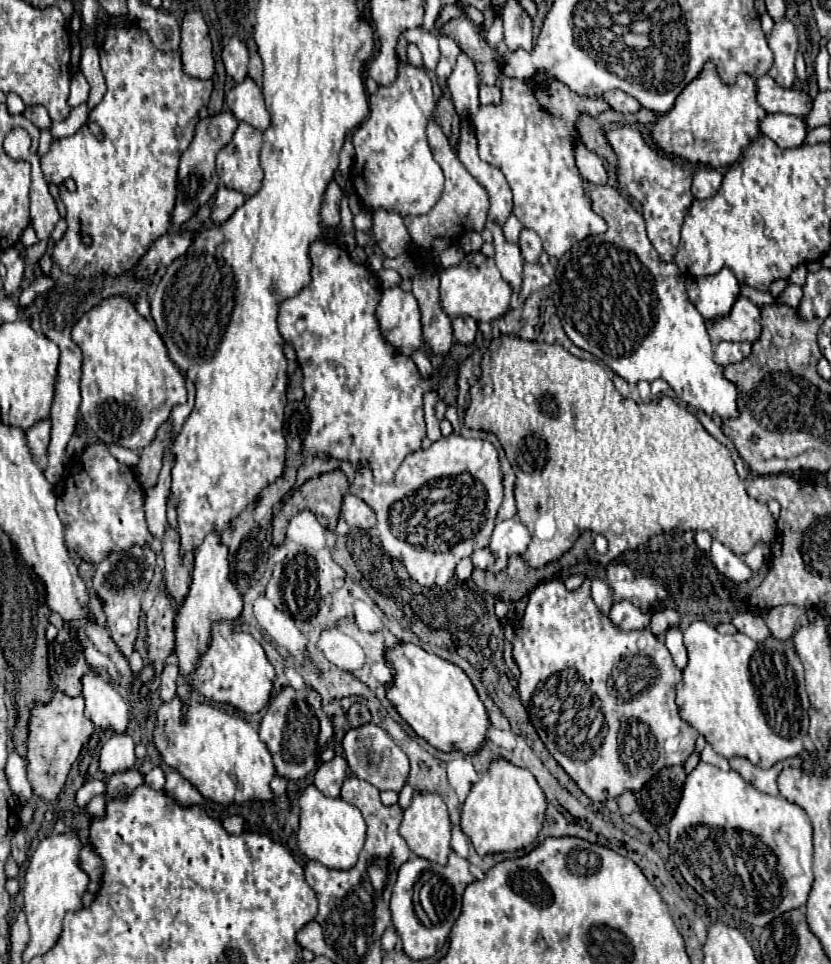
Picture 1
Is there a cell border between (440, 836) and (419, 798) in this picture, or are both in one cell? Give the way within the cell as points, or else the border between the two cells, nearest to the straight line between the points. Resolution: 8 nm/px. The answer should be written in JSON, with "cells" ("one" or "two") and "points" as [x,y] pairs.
{"cells":"one","points":[[421,820]]}

